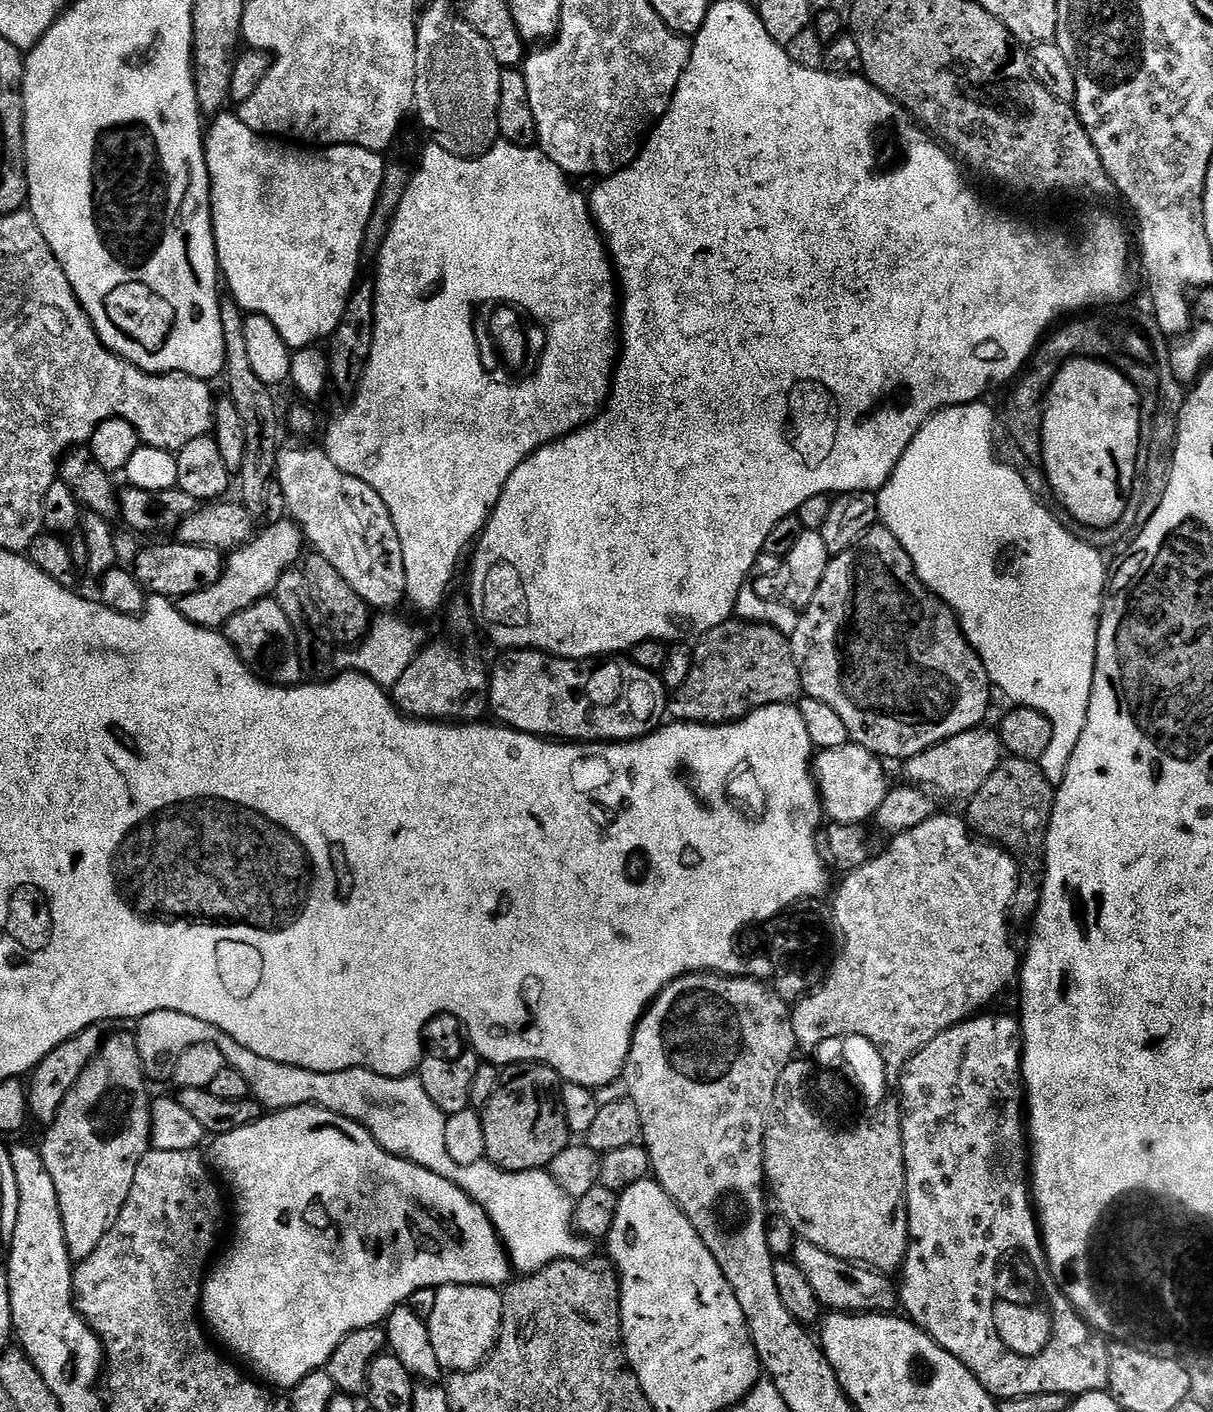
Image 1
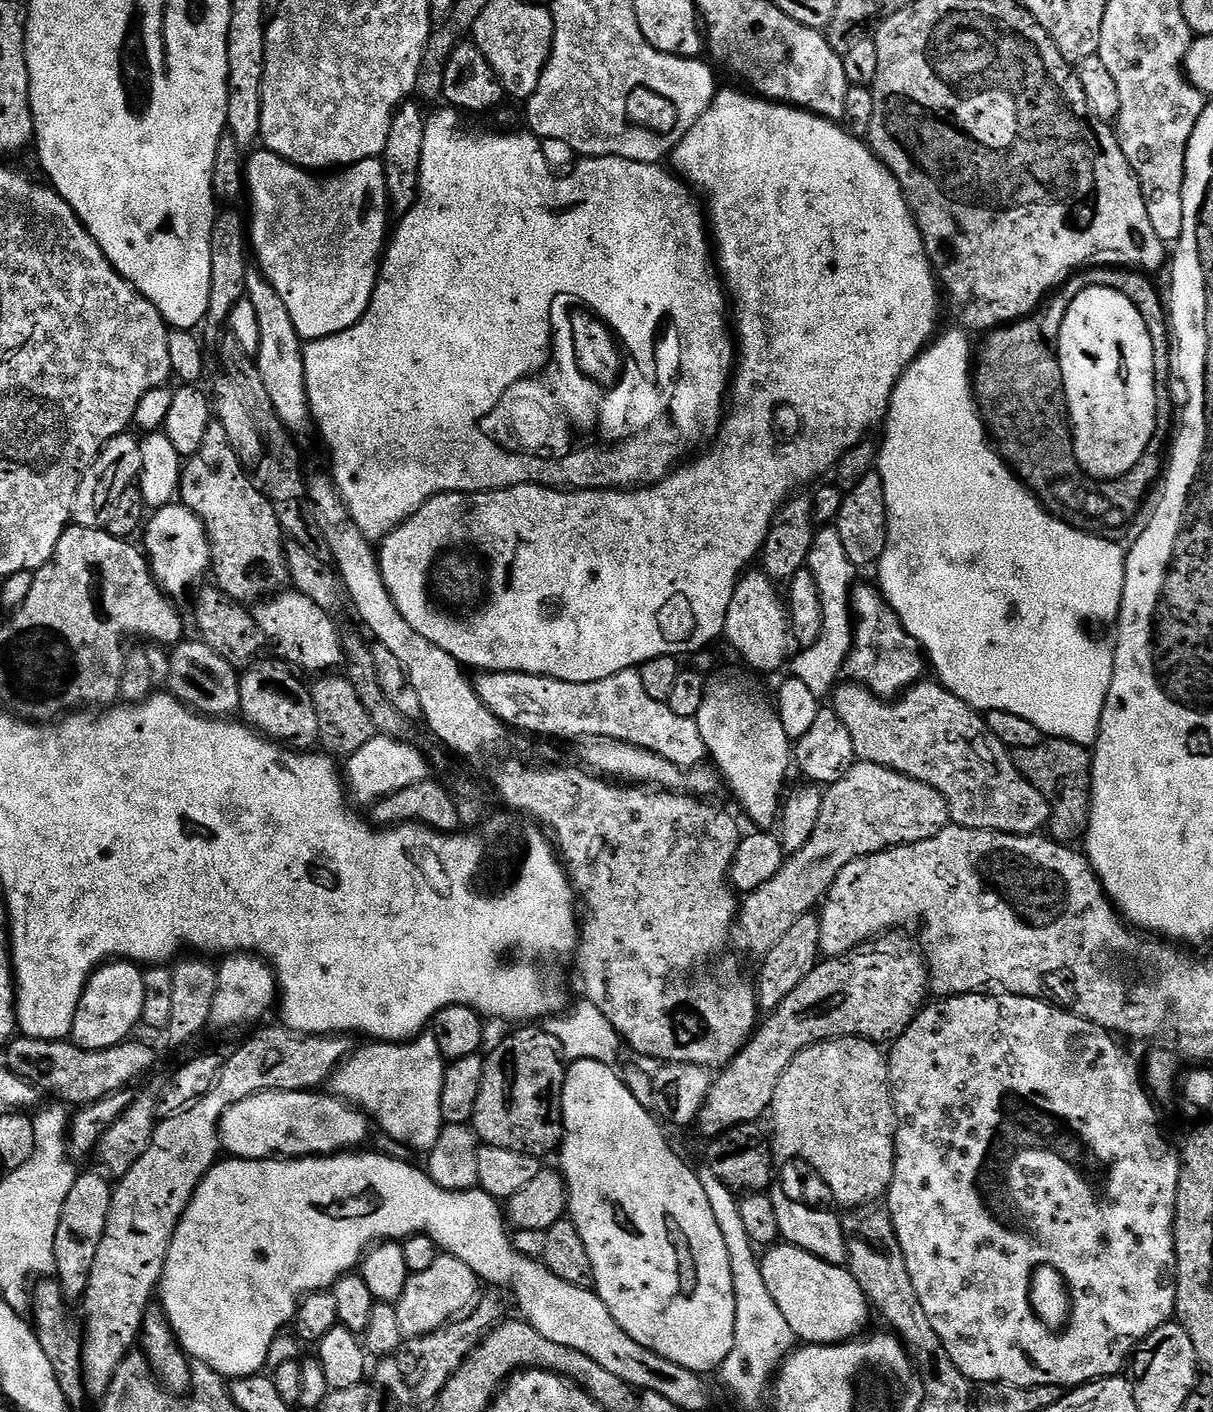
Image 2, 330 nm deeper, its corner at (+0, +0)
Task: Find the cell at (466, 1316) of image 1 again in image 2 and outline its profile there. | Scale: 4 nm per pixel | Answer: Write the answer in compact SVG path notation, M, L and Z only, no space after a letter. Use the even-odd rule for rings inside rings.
M447 1254L437 1257L429 1268L424 1268L421 1272L413 1271L409 1275L406 1290L394 1305L398 1314L398 1326L402 1326L405 1338L431 1335L453 1318L459 1317L481 1295L479 1292L480 1288L482 1289L482 1281L474 1274L474 1270L470 1270L470 1266L466 1266L466 1262Z

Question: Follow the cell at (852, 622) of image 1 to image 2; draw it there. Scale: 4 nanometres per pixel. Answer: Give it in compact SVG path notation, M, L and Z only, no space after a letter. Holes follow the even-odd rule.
M857 583L852 589L852 599L850 609L854 617L854 627L852 630L852 649L848 651L848 656L844 659L843 675L849 681L858 683L864 688L870 689L873 696L881 698L896 698L908 691L914 684L921 683L920 676L926 672L926 657L916 641L911 640L908 631L902 626L898 614L888 605L883 592L879 587L868 584Z

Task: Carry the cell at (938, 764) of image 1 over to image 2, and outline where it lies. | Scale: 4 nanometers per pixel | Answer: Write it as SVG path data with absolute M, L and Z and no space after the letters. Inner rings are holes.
M853 764L846 778L827 785L822 814L818 814L818 826L814 826L810 842L806 842L798 854L787 857L770 882L758 886L758 890L743 897L738 908L738 940L740 936L741 942L752 952L768 953L774 946L778 946L778 941L786 935L790 926L794 926L794 922L798 922L798 918L809 915L823 901L847 864L863 856L873 856L875 852L884 852L888 848L934 838L949 823L948 803L942 794L938 794L938 790L877 764Z

